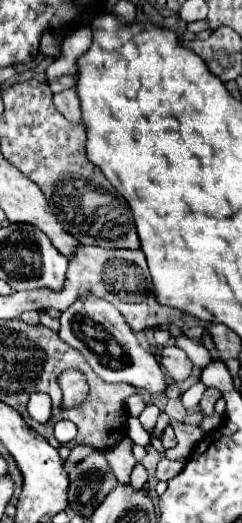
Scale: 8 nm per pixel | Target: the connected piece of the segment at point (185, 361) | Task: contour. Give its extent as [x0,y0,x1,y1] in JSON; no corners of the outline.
[162,346,192,382]

